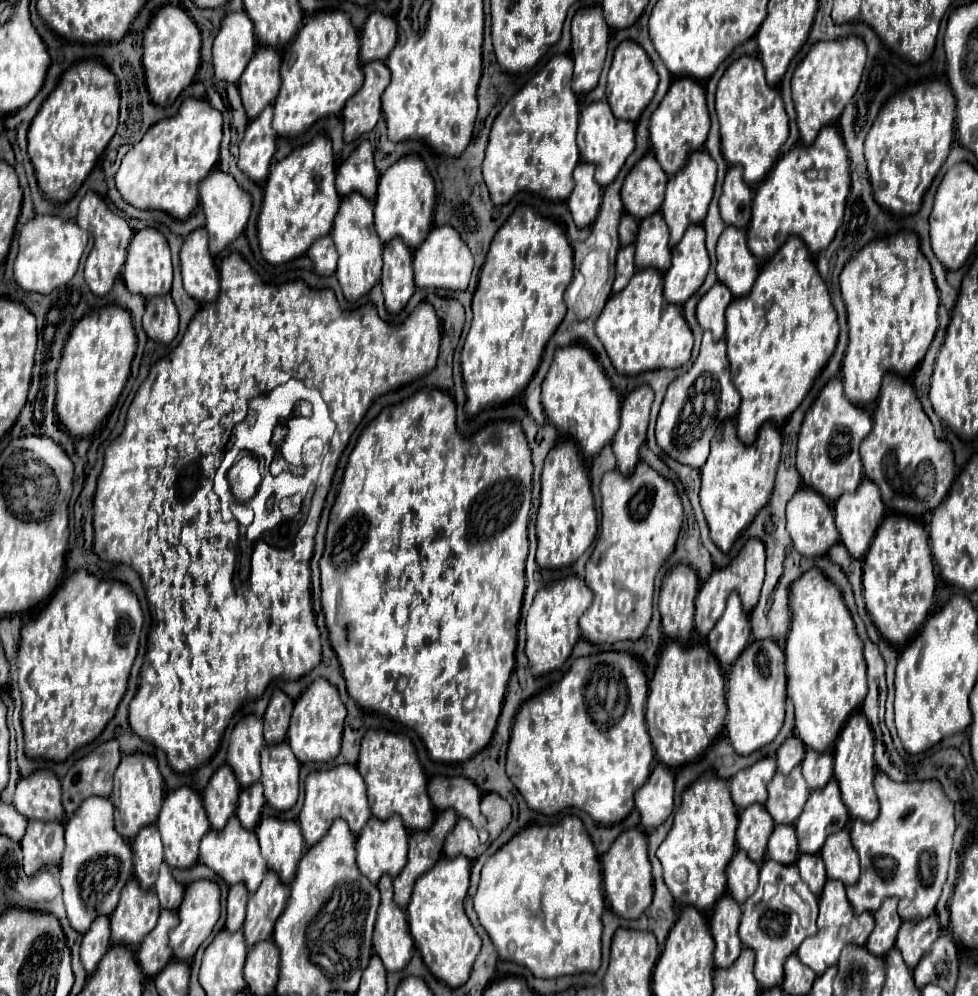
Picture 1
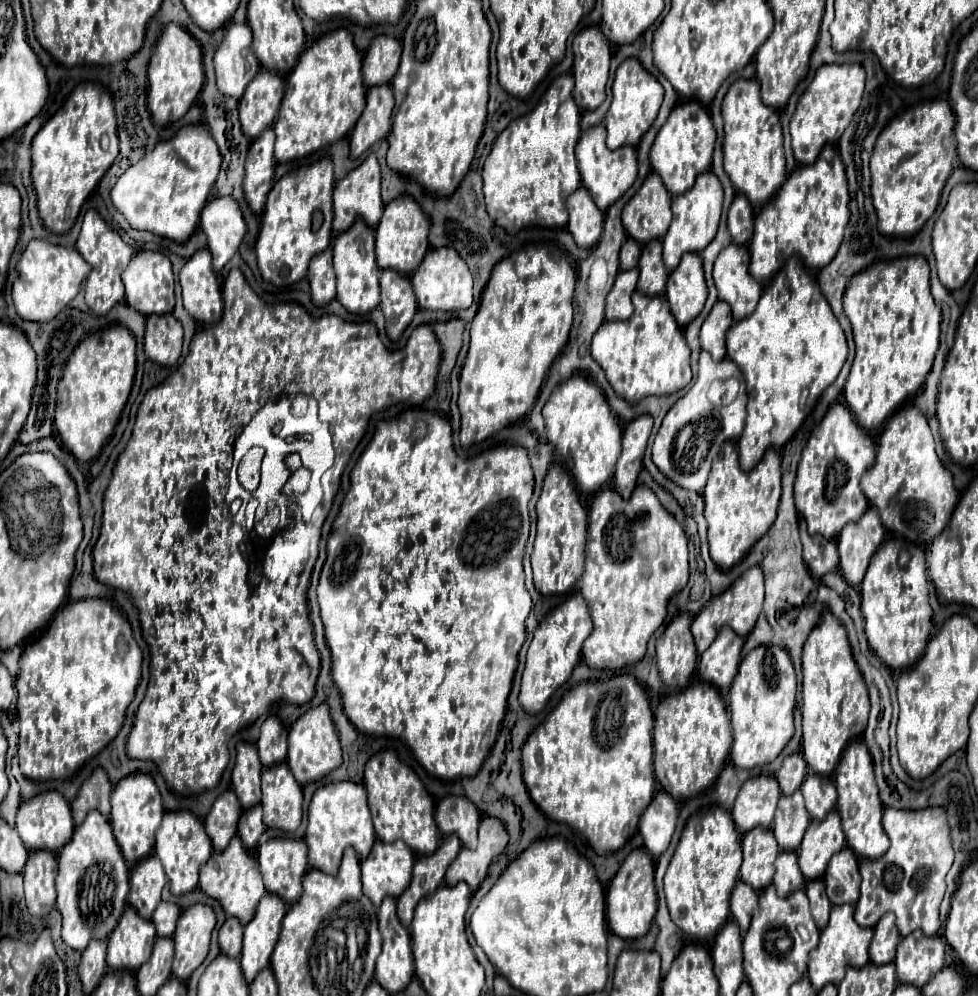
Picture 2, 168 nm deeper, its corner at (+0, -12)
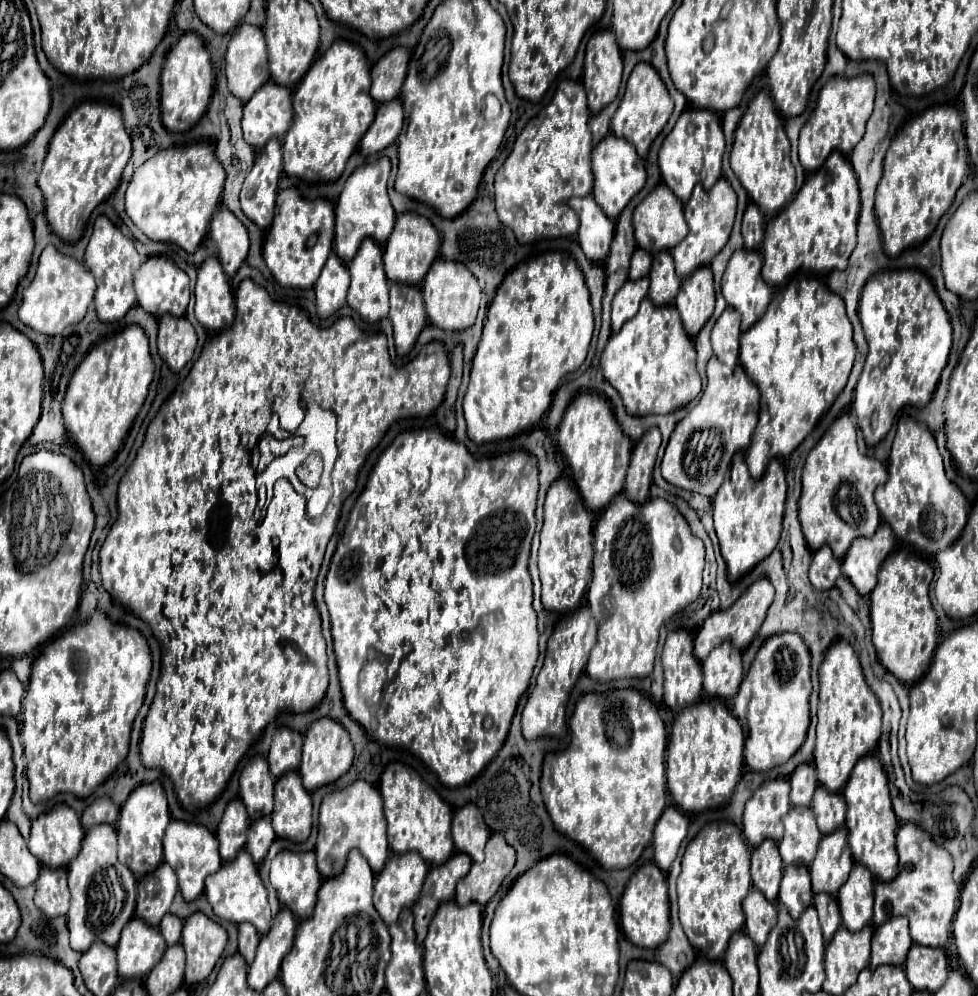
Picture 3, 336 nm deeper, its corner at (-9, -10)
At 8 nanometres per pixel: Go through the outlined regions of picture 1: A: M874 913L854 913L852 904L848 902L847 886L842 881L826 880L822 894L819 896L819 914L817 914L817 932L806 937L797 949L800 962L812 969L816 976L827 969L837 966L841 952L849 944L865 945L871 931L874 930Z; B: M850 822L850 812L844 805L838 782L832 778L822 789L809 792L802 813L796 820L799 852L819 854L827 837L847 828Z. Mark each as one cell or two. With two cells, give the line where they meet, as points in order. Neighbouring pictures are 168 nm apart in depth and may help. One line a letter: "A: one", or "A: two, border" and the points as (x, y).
A: one
B: one

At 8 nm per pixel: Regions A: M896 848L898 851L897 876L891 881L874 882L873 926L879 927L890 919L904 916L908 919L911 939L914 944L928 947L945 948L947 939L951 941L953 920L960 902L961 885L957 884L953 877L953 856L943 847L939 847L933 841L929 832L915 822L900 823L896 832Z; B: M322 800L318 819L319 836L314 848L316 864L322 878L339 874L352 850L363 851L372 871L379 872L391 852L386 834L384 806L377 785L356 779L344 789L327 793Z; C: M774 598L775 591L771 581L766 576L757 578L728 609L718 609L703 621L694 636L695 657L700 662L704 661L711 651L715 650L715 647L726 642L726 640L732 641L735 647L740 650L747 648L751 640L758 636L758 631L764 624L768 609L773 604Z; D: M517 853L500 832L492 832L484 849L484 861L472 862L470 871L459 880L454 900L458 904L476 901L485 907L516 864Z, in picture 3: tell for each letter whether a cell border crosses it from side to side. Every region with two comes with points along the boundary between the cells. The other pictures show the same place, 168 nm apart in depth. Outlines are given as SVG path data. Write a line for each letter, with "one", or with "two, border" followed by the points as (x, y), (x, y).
A: one
B: one
C: one
D: one

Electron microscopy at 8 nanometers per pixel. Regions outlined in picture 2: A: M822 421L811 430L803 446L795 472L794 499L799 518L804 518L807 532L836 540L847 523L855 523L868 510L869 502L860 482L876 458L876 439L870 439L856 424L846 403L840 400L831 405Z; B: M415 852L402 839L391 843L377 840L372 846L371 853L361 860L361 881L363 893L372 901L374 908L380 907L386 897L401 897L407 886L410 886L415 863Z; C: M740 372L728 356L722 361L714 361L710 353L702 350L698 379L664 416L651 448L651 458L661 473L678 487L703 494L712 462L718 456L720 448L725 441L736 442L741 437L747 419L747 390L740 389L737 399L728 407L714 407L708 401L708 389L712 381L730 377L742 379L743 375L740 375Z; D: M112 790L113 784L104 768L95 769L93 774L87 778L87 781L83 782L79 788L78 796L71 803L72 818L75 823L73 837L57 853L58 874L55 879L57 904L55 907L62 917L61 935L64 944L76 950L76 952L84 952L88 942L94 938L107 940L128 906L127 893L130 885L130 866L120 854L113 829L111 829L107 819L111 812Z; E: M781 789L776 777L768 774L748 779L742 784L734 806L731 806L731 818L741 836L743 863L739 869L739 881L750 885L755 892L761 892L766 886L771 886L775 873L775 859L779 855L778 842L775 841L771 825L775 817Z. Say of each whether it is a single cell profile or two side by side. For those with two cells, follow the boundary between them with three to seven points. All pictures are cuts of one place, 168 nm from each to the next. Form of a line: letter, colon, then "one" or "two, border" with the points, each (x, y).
A: one
B: one
C: one
D: two, border (106, 816), (98, 810), (90, 810), (83, 820), (75, 826)
E: two, border (770, 830), (756, 826), (742, 835)

